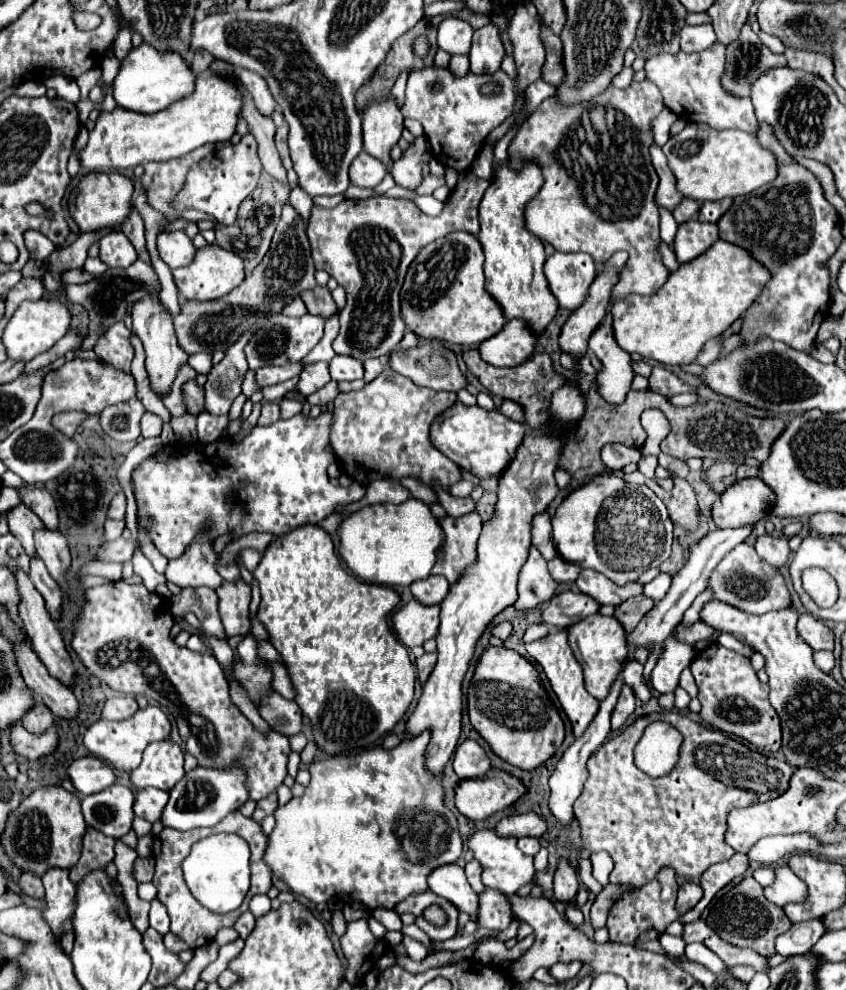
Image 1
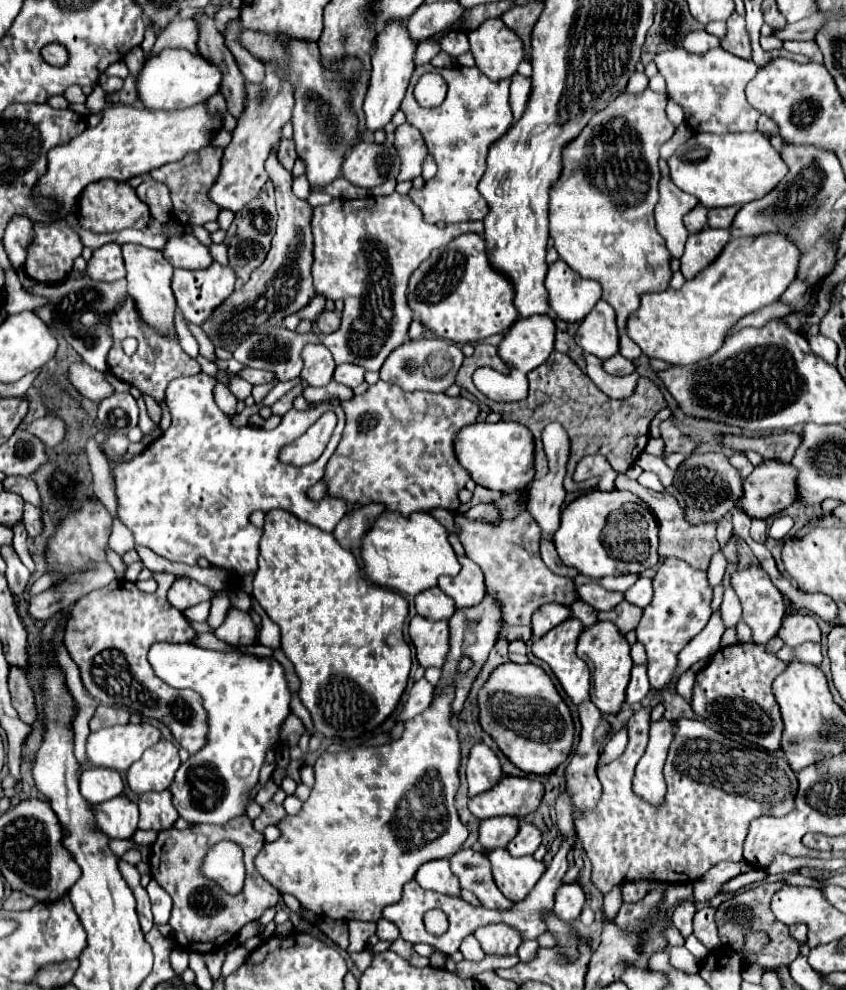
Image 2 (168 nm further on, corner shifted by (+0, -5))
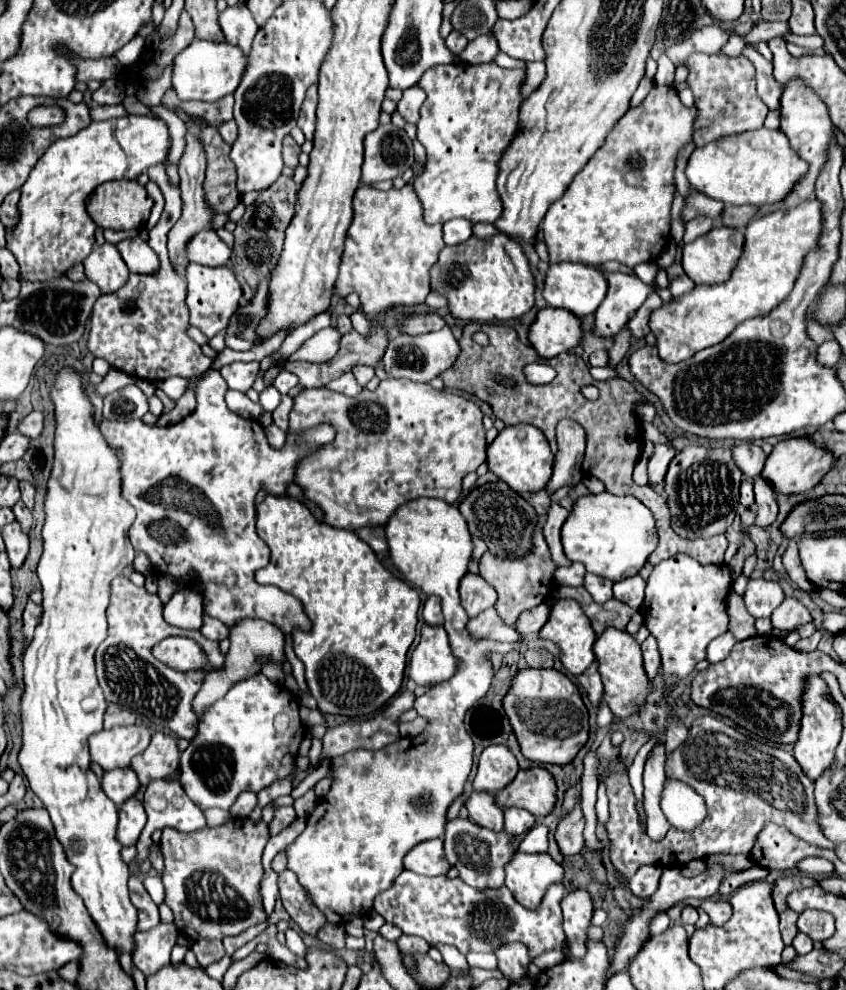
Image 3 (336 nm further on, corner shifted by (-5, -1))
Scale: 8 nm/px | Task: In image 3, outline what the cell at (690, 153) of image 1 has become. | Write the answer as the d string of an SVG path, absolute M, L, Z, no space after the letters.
M758 129L724 137L694 151L688 159L686 175L694 189L712 199L728 205L762 207L784 201L802 175L806 175L806 169L808 163L802 161L802 157L790 147L788 137L780 129Z

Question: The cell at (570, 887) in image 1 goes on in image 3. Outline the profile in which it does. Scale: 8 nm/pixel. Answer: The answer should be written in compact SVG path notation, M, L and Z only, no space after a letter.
M576 889L576 891L570 891L562 903L562 913L564 913L564 933L566 933L566 941L570 943L568 945L568 951L574 959L582 959L586 955L586 939L588 939L588 927L590 927L590 919L592 919L592 899L590 895L584 891L584 889Z

